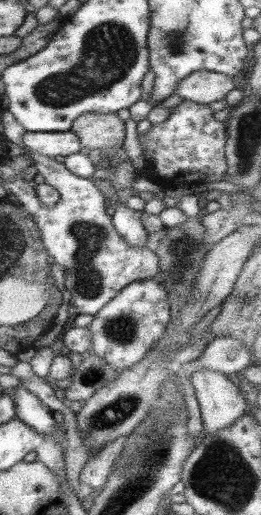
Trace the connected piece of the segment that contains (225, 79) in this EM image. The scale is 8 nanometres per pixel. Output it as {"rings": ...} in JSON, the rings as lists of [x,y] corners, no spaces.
{"rings":[[[199,70],[179,79],[173,89],[173,94],[193,103],[208,104],[225,99],[233,87],[231,76]]]}

